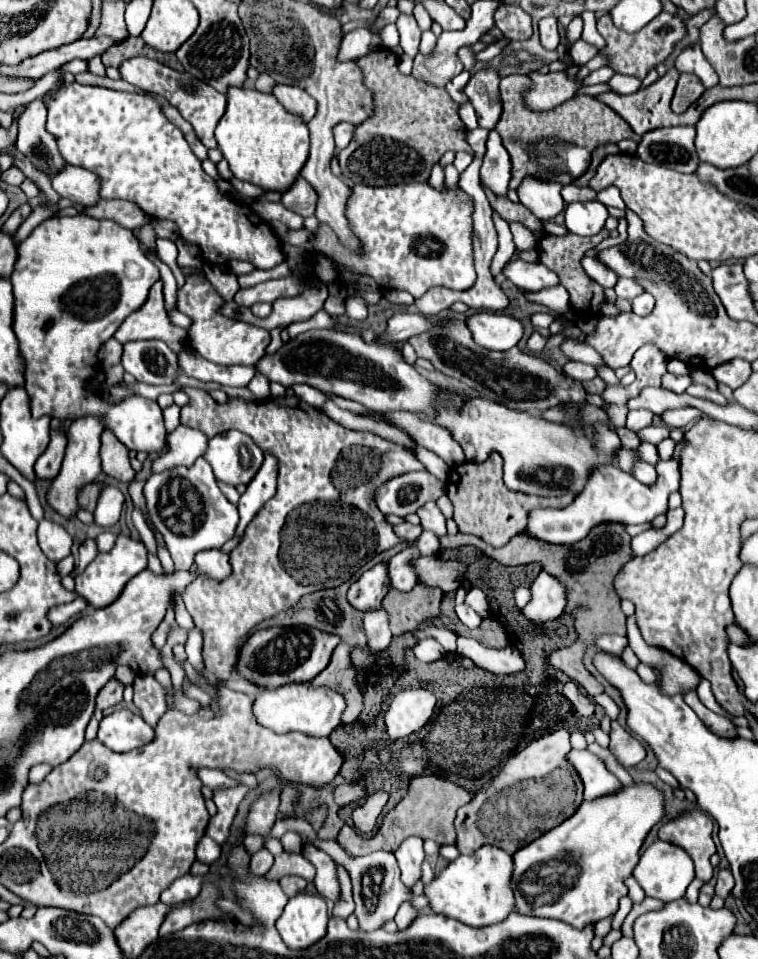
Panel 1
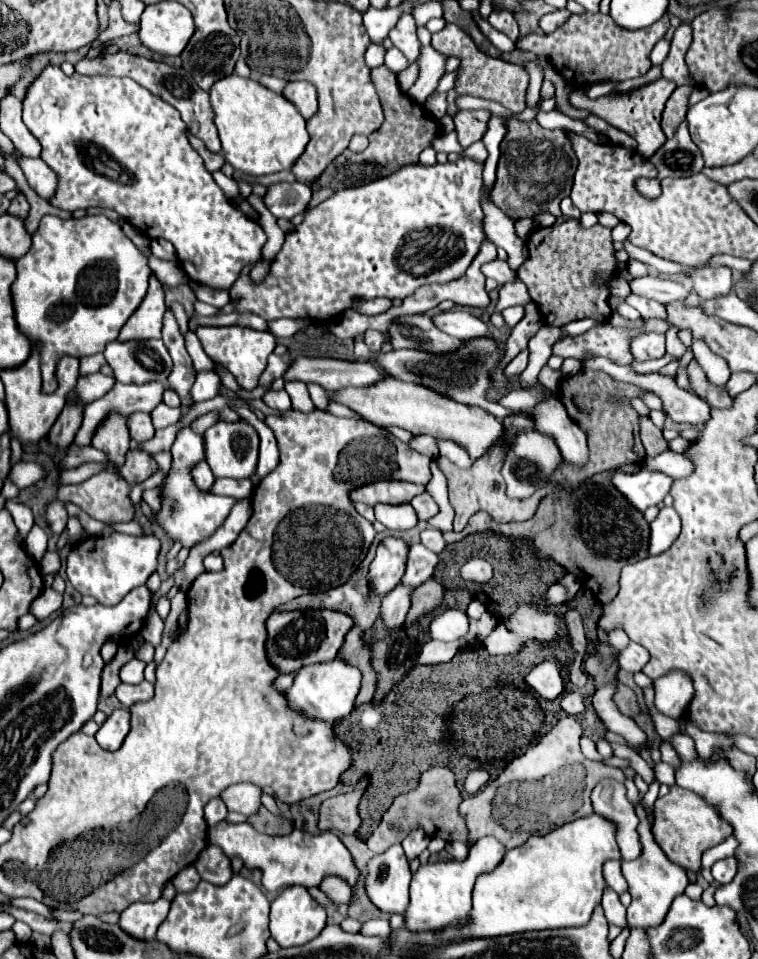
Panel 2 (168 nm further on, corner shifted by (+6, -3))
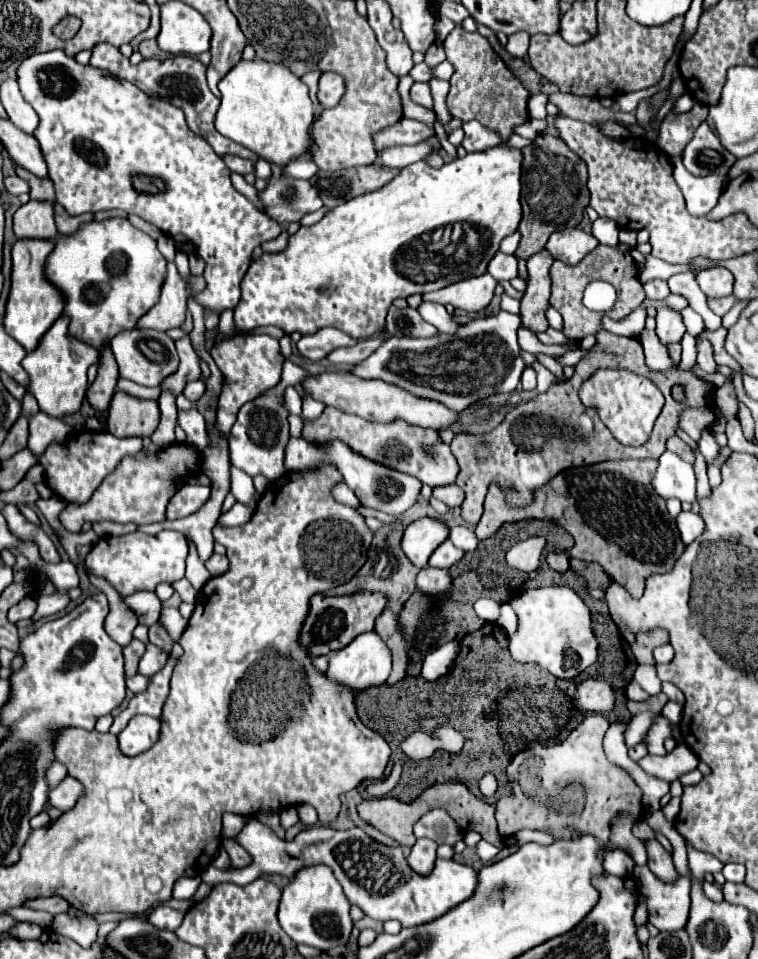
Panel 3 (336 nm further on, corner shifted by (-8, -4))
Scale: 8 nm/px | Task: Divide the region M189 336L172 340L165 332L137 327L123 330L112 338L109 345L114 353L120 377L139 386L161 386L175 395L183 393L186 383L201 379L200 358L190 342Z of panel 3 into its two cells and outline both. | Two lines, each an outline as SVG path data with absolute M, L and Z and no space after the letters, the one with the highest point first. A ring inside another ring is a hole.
M134 327L116 334L109 345L118 363L120 377L130 383L147 387L161 386L165 378L169 378L170 374L178 370L179 355L175 341L165 332Z
M189 336L175 340L176 351L179 355L179 367L174 374L162 381L162 390L170 389L175 395L183 393L186 383L201 379L200 358L190 342Z

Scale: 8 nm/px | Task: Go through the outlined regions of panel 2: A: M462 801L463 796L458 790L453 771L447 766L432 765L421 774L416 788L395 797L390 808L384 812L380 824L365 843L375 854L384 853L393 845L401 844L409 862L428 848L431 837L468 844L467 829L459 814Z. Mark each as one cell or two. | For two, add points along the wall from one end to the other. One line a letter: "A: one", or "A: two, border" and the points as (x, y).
A: two, border (429, 838), (420, 827), (416, 827), (401, 843)

